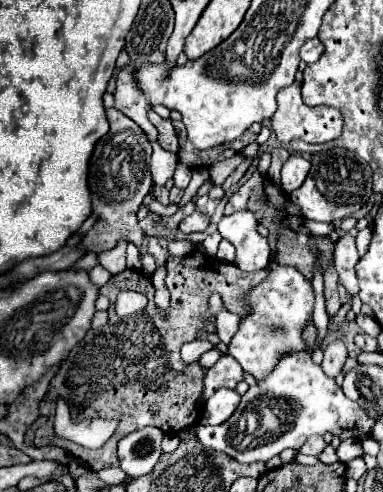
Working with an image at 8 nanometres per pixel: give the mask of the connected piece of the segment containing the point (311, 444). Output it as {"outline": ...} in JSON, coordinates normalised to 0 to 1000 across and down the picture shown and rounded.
{"outline":[[[809,886],[809,890],[789,902],[783,919],[789,919],[789,923],[830,927],[830,923],[846,915],[846,907],[851,907],[851,898],[846,898],[846,890],[841,890],[841,886]]]}

